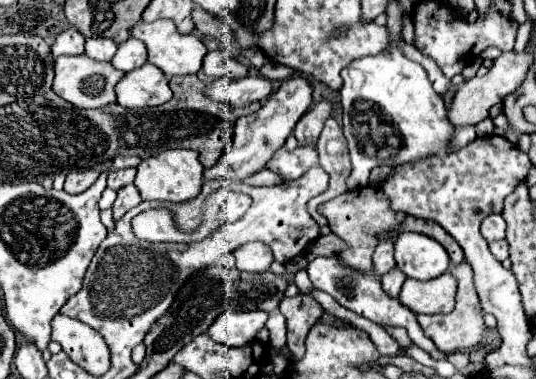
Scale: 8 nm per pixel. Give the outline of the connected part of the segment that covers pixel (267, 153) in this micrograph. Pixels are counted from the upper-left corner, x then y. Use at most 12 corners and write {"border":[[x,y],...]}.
{"border":[[292,76],[236,120],[206,180],[240,182],[266,168],[312,104]]}

